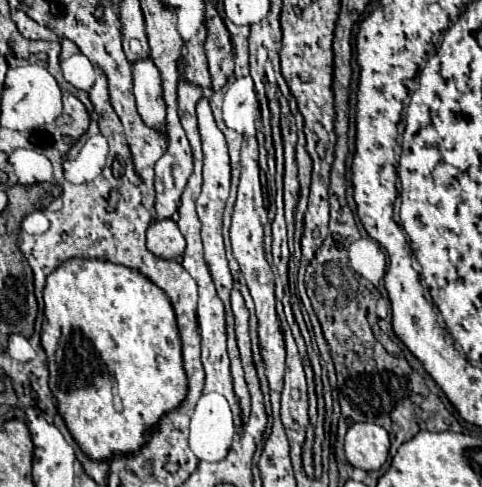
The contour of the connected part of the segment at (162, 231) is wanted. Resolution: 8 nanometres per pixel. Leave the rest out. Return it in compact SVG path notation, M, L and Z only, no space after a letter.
M156 219L148 227L146 245L150 251L154 251L154 255L164 257L164 259L174 259L174 257L182 257L186 241L172 219L160 219L160 221Z

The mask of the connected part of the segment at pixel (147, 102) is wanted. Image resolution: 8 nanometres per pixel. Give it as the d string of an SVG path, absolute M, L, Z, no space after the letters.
M152 57L134 61L132 75L138 113L142 115L142 119L146 119L146 123L150 123L150 127L164 131L162 119L166 119L166 105L162 99L162 79Z

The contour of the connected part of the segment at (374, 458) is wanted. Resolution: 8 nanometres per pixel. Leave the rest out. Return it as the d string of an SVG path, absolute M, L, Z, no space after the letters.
M354 423L346 431L346 457L348 461L364 471L376 471L388 459L388 431L374 423Z

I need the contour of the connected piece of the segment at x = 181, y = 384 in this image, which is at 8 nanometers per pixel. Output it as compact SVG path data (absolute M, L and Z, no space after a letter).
M76 257L76 259L64 261L58 269L54 269L46 277L44 303L46 303L46 309L44 309L46 319L42 325L42 347L48 355L50 391L52 391L54 399L58 401L58 411L64 417L68 431L72 433L72 437L76 439L80 449L96 461L110 459L116 453L122 455L122 451L138 451L138 447L142 447L142 443L146 443L146 431L150 431L150 427L154 427L154 423L158 423L158 419L162 419L162 415L166 415L166 411L172 411L174 407L178 407L178 403L182 403L182 399L186 397L186 373L182 369L182 341L178 335L176 315L174 315L168 295L158 285L154 285L146 275L142 275L138 269L110 263L104 259Z

